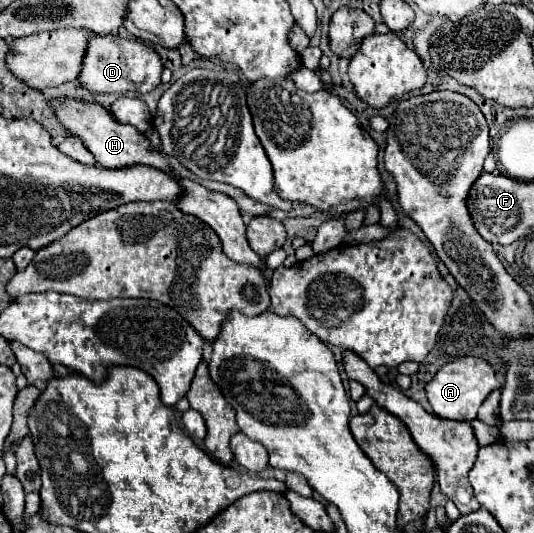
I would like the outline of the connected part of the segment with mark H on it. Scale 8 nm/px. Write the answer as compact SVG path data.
M73 97L49 99L49 105L53 107L59 125L69 135L79 137L83 141L83 145L93 153L95 161L101 167L119 169L119 167L125 167L125 165L145 163L145 165L153 165L153 167L159 167L159 169L171 173L165 155L161 155L159 151L155 151L151 147L149 139L143 133L139 133L135 127L125 125L125 123L119 123L107 107L103 107L99 103L87 103L87 101L81 101L81 99L73 99Z

